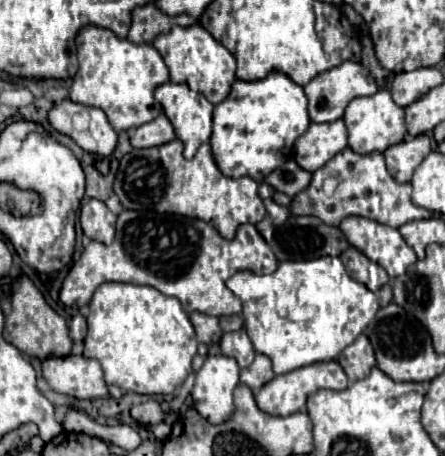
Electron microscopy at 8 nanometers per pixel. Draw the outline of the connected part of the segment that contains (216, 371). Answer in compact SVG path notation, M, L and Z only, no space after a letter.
M211 355L197 371L195 387L191 391L193 407L209 423L219 425L233 417L233 391L239 385L239 365L233 357Z

